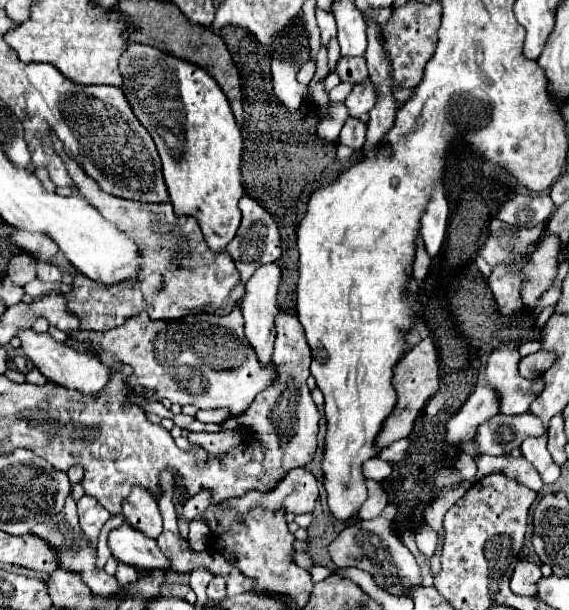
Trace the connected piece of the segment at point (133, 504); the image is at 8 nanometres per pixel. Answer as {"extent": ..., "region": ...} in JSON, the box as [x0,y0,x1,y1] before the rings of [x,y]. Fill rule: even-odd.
{"extent":[122,489,162,539],"region":[[[132,489],[130,497],[124,501],[122,515],[134,529],[140,529],[140,533],[144,533],[146,537],[156,539],[162,533],[158,503],[144,489]]]}

